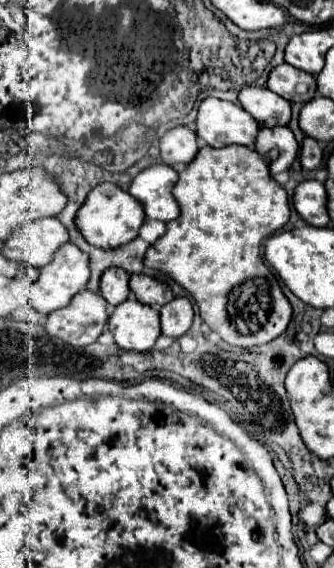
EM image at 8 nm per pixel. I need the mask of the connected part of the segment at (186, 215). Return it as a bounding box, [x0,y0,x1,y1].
[144,146,292,348]

